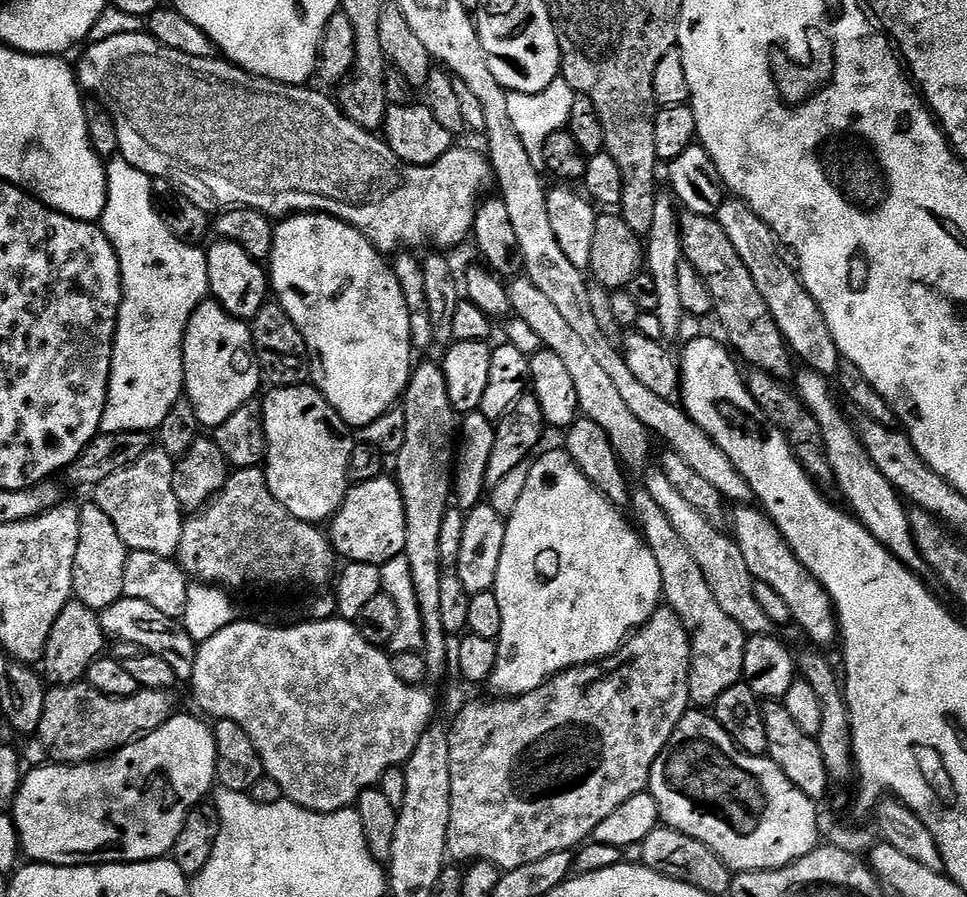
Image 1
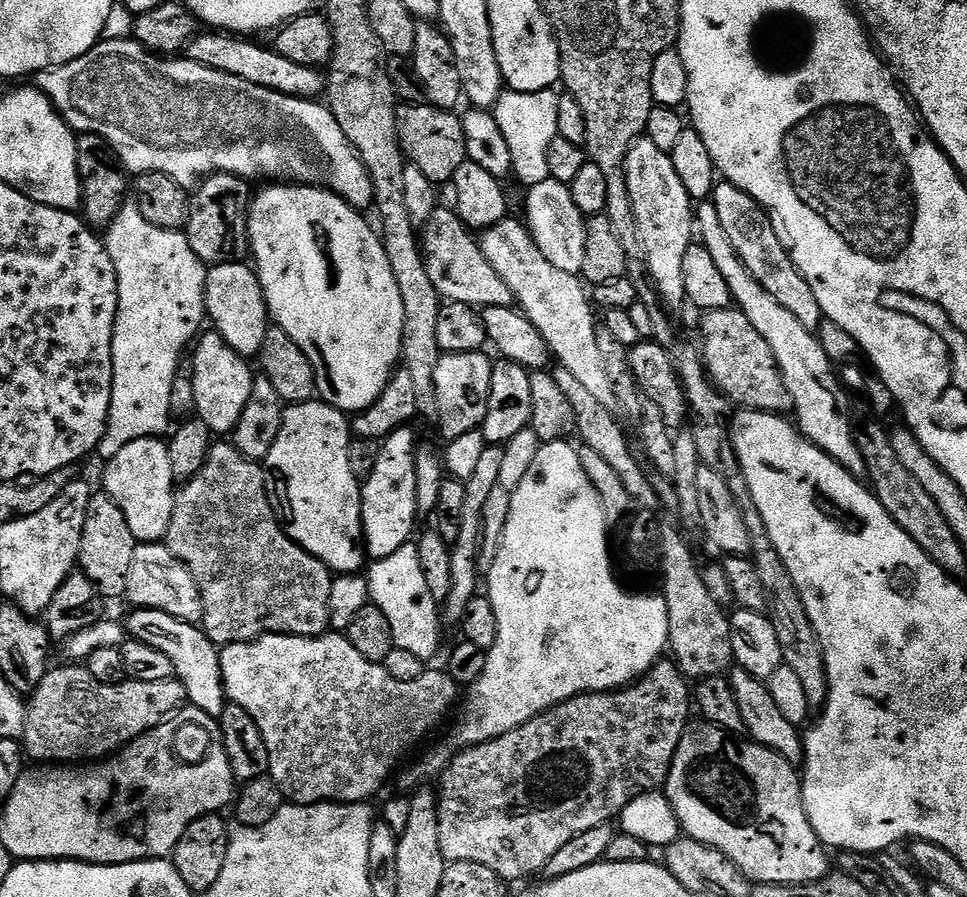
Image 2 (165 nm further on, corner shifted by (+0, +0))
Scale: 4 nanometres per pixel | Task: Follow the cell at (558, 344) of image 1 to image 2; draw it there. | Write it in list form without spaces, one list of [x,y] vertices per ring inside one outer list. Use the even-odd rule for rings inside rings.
[[[437,207],[418,236],[418,245],[424,259],[426,274],[434,290],[445,301],[453,304],[469,304],[471,308],[511,308],[514,301],[512,291],[486,262],[479,245],[468,236],[469,233],[451,207]]]

